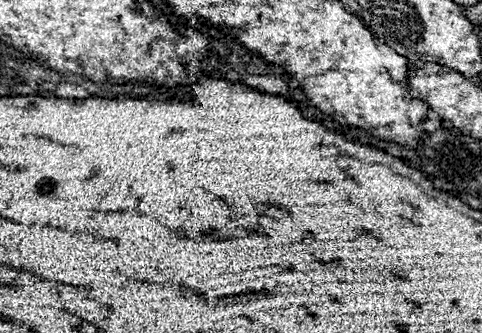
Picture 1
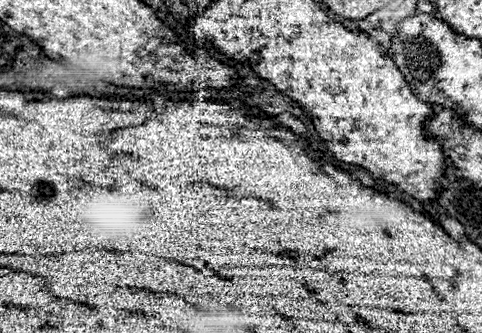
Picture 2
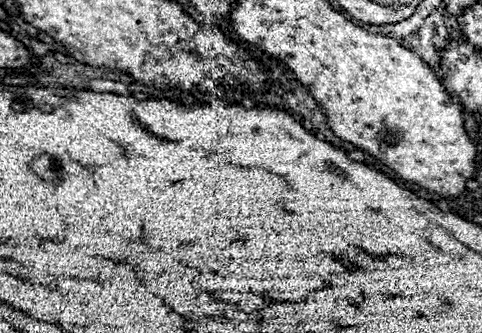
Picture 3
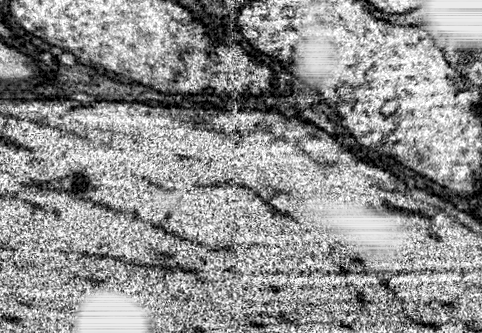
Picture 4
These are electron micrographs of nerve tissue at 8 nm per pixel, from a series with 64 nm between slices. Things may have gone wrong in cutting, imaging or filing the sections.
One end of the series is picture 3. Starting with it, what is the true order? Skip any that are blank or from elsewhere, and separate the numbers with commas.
3, 4, 2, 1

